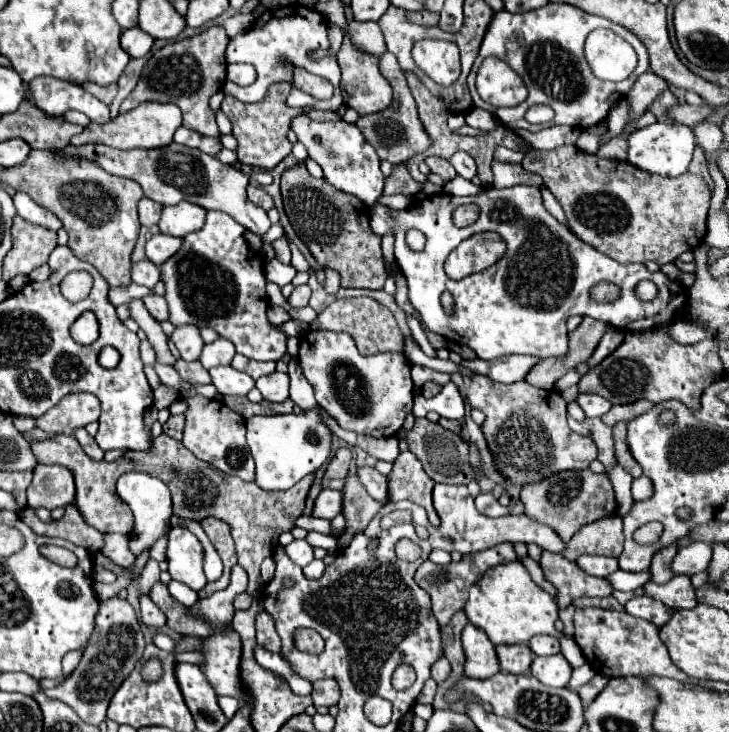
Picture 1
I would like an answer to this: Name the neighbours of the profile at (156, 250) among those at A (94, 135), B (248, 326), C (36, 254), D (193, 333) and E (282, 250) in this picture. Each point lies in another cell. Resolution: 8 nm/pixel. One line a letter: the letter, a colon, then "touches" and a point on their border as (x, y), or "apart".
A: apart
B: touches (174, 253)
C: apart
D: apart
E: apart

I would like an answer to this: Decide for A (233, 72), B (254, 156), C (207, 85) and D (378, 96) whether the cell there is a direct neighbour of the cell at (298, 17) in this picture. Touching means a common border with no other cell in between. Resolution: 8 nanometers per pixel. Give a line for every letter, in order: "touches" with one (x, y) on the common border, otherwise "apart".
A: touches (247, 63)
B: touches (265, 96)
C: touches (225, 51)
D: touches (340, 79)

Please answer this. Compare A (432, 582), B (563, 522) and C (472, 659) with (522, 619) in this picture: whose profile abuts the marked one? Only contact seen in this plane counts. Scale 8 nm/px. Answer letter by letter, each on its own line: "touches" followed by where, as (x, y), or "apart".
A: touches (481, 577)
B: apart
C: touches (484, 632)

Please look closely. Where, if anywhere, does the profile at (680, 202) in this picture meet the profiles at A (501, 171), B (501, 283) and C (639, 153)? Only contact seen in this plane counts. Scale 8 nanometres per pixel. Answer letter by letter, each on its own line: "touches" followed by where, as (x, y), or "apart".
A: touches (534, 172)
B: touches (601, 251)
C: touches (654, 173)

